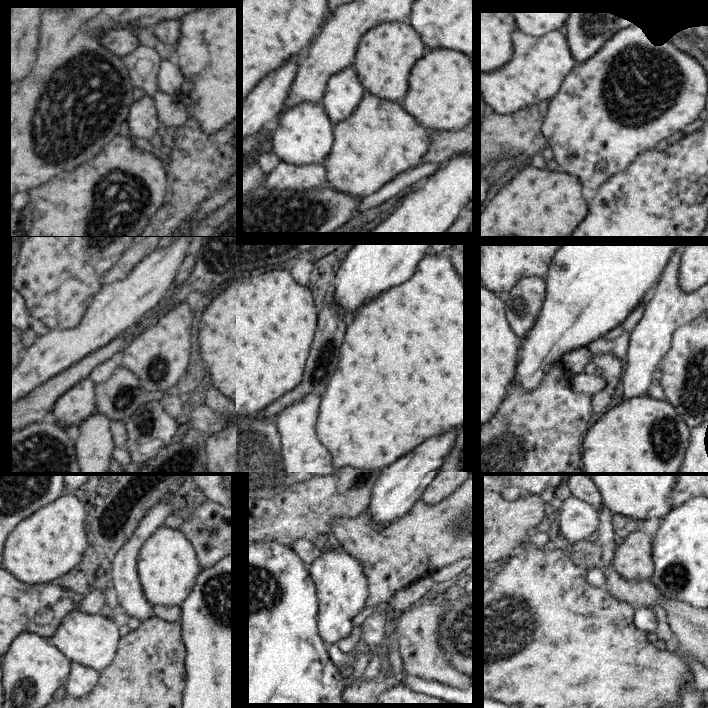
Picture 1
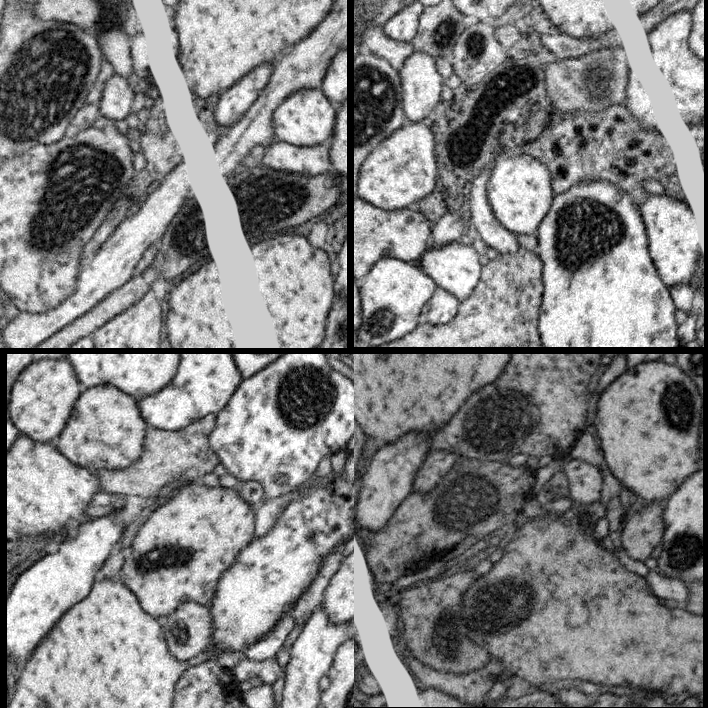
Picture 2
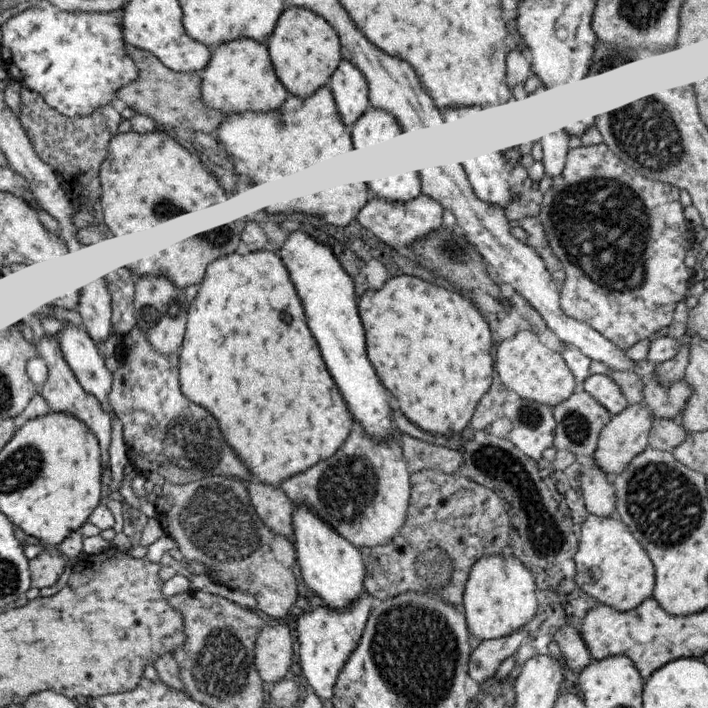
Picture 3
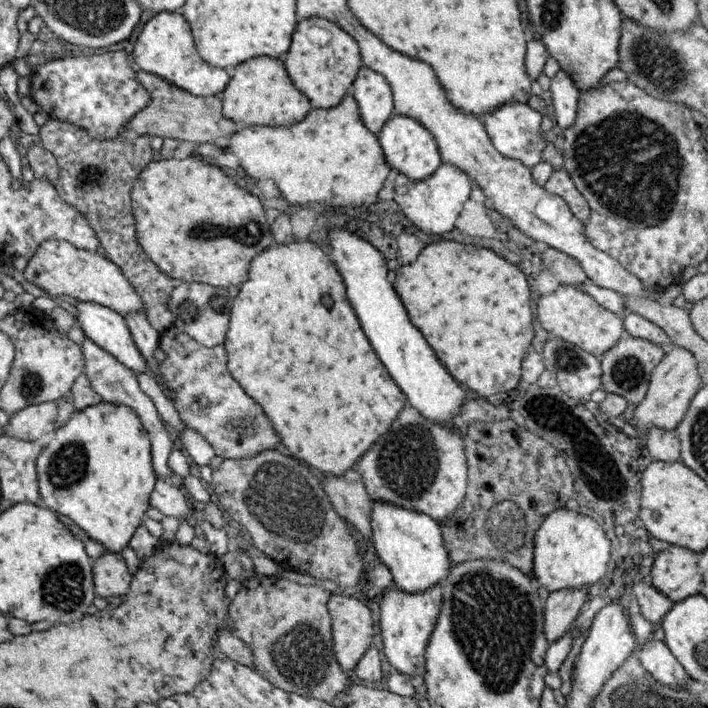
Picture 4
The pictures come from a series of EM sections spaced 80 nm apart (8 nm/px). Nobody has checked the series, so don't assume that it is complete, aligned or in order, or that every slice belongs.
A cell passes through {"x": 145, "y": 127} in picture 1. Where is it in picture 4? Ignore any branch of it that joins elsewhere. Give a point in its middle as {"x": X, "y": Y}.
{"x": 564, "y": 93}

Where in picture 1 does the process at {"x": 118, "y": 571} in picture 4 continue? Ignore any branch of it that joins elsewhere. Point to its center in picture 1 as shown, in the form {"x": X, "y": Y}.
{"x": 632, "y": 557}

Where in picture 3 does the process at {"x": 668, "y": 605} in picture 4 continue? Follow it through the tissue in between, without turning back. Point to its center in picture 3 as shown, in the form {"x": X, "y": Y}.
{"x": 574, "y": 652}

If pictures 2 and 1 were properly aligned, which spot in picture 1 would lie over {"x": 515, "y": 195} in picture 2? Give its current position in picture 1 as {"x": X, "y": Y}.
{"x": 161, "y": 573}

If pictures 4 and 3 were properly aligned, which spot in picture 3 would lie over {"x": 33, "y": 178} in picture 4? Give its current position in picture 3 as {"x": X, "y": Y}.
{"x": 0, "y": 138}

